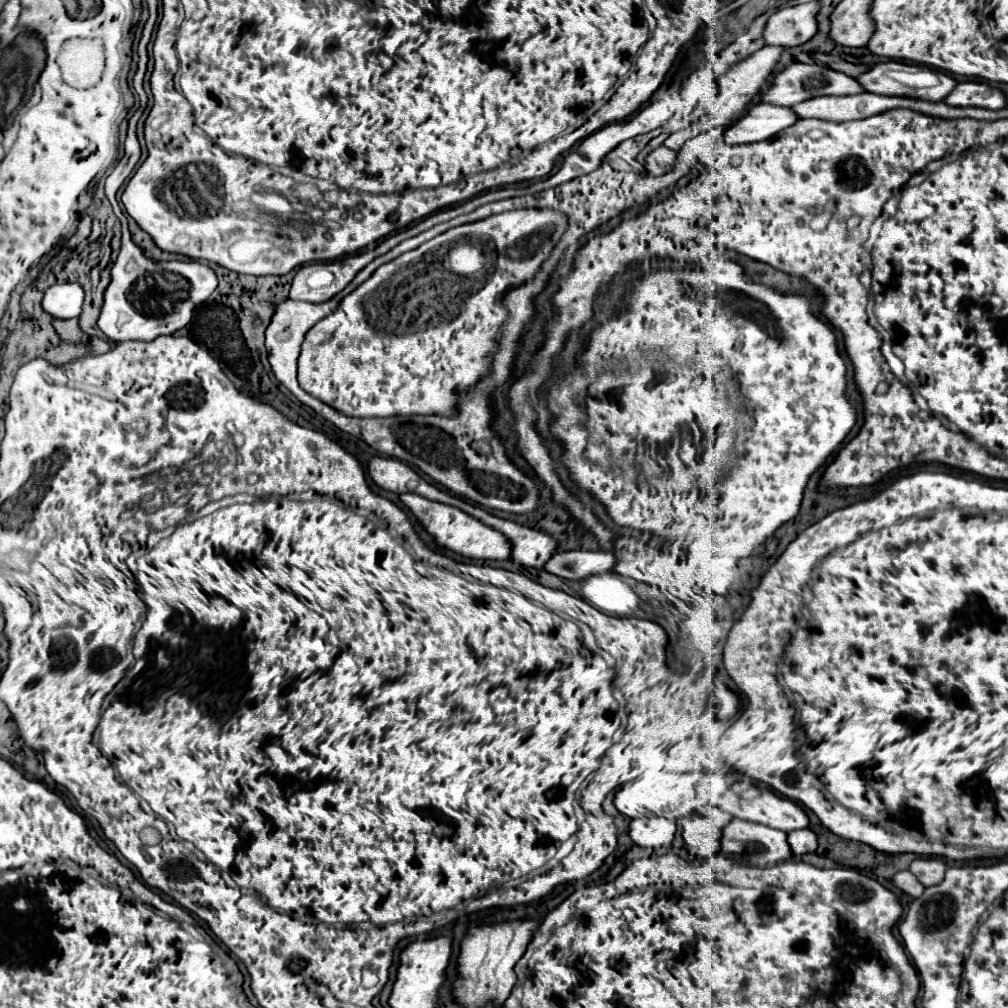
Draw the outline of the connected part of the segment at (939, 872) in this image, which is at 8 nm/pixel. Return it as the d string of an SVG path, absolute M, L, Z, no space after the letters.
M930 856L930 858L916 858L910 864L910 872L916 874L920 878L920 882L924 886L934 886L938 882L942 882L944 874L946 874L946 862L940 856Z

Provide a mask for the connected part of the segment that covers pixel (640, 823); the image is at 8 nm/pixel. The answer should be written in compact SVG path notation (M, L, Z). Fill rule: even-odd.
M638 818L630 822L630 838L644 848L670 846L676 830L676 824L666 818Z

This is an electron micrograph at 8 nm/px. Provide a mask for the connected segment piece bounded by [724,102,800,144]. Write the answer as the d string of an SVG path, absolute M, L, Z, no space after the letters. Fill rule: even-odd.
M756 104L750 112L740 118L734 126L726 130L726 144L748 144L760 142L776 136L780 130L792 126L798 118L792 108L788 106L770 106L770 104Z

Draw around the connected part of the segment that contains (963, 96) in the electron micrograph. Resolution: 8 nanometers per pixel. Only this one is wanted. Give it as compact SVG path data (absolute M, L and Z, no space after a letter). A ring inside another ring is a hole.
M960 82L944 102L952 106L980 106L998 110L1006 106L1006 94L1000 88L992 88L986 82Z

